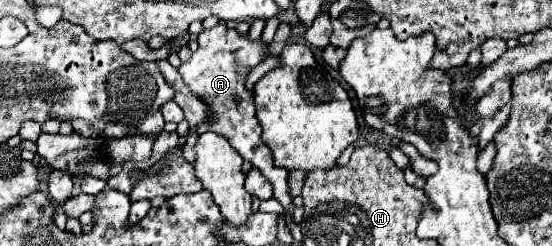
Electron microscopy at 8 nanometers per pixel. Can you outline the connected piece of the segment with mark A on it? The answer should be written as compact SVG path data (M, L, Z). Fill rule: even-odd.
M217 24L211 30L201 30L199 38L199 50L191 54L191 58L179 66L179 74L183 76L185 84L191 88L191 92L199 98L203 98L211 108L213 116L209 122L203 122L199 126L199 134L213 130L229 140L229 144L241 154L243 160L251 162L271 184L273 184L273 198L281 202L283 208L289 208L293 204L289 186L287 186L287 170L277 168L273 164L271 150L261 140L261 126L255 118L255 106L253 106L253 94L245 88L245 76L253 66L257 66L263 56L267 54L267 46L259 42L251 42L245 34L239 34L235 28L229 28L225 24Z

